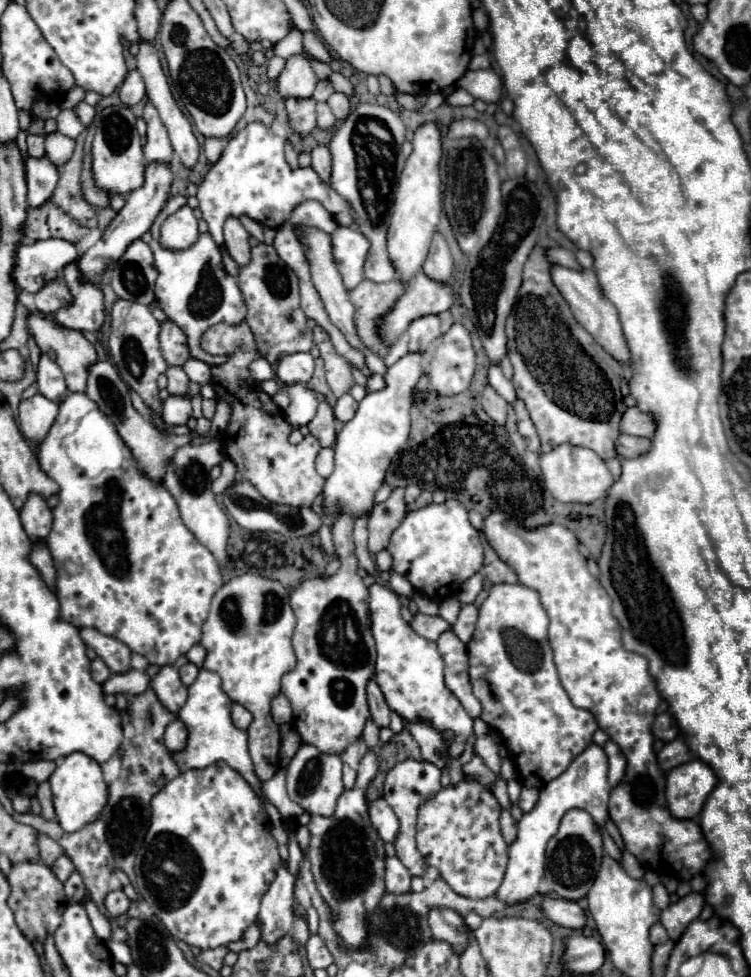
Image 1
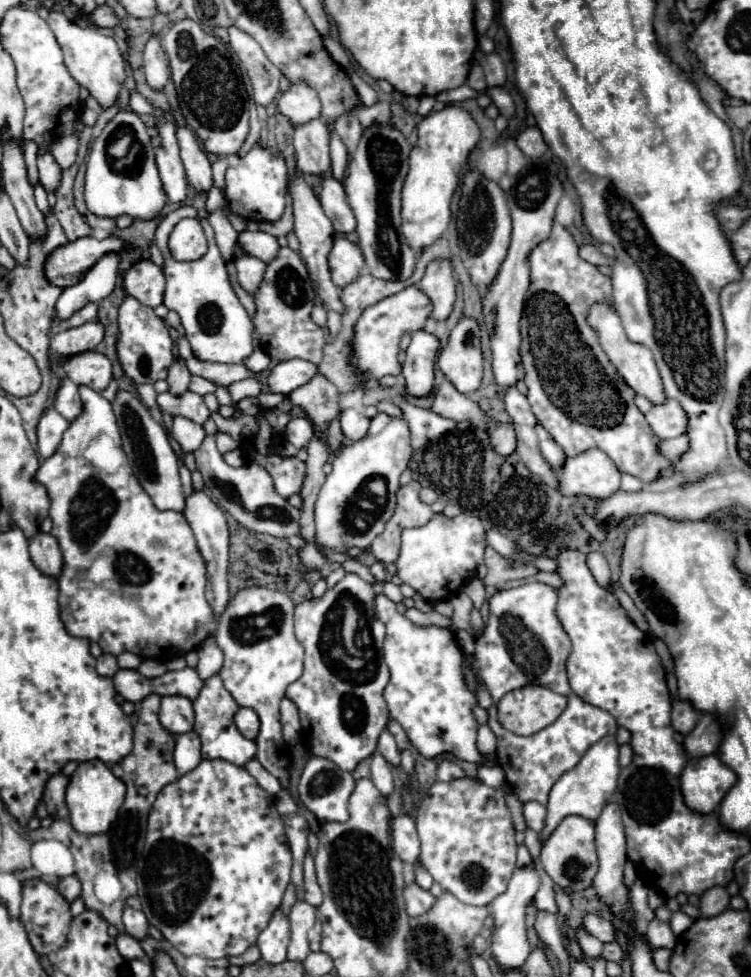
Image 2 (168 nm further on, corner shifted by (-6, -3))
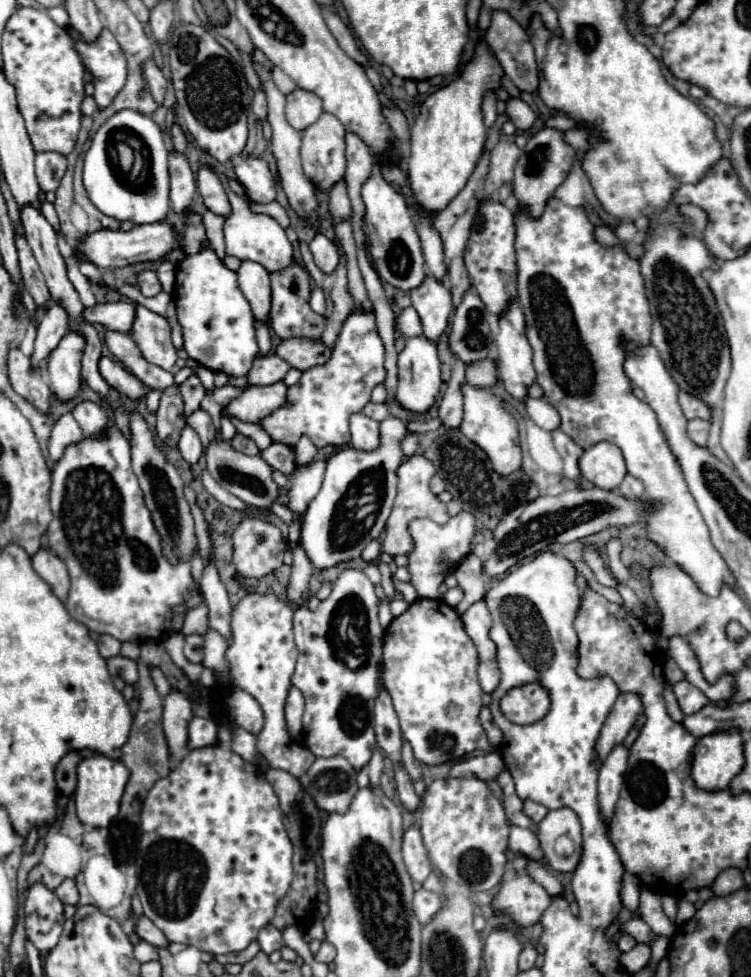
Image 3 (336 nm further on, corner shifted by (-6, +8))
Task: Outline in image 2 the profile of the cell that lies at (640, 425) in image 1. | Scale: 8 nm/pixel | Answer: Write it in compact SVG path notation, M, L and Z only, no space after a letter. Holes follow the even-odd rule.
M669 399L663 405L651 407L651 411L645 417L659 439L679 437L687 431L687 413L675 399Z

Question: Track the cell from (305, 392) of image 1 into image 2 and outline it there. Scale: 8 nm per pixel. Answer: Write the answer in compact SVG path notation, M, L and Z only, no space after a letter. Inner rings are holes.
M301 419L299 421L291 421L291 425L287 425L287 431L285 431L285 441L293 443L297 449L303 449L309 445L313 437L313 429L309 425L307 419Z

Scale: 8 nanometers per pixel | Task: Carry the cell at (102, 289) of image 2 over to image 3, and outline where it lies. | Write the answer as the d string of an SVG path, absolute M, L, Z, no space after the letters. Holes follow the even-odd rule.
M51 300L51 306L41 316L41 322L37 324L37 338L35 338L35 352L31 356L33 366L39 366L43 358L51 354L51 350L59 344L59 340L69 332L69 318L67 310L61 302Z

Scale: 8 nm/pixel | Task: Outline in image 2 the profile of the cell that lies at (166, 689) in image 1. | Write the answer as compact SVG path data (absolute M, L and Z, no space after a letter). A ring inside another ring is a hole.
M163 697L159 709L159 721L171 735L181 735L193 729L195 713L193 703L187 697Z

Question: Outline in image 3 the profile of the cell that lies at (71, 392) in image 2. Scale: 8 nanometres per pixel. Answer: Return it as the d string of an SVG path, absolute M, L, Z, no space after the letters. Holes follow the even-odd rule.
M83 400L79 402L73 410L71 410L73 418L79 422L83 436L91 438L91 436L99 436L105 426L107 426L107 416L105 412L99 408L99 404L91 402L91 400Z

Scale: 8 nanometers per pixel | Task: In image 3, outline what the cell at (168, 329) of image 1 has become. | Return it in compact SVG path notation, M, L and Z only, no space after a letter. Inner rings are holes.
M171 384L163 390L161 404L157 410L157 436L175 446L179 440L179 434L185 426L185 412L183 412L183 398L179 384Z

